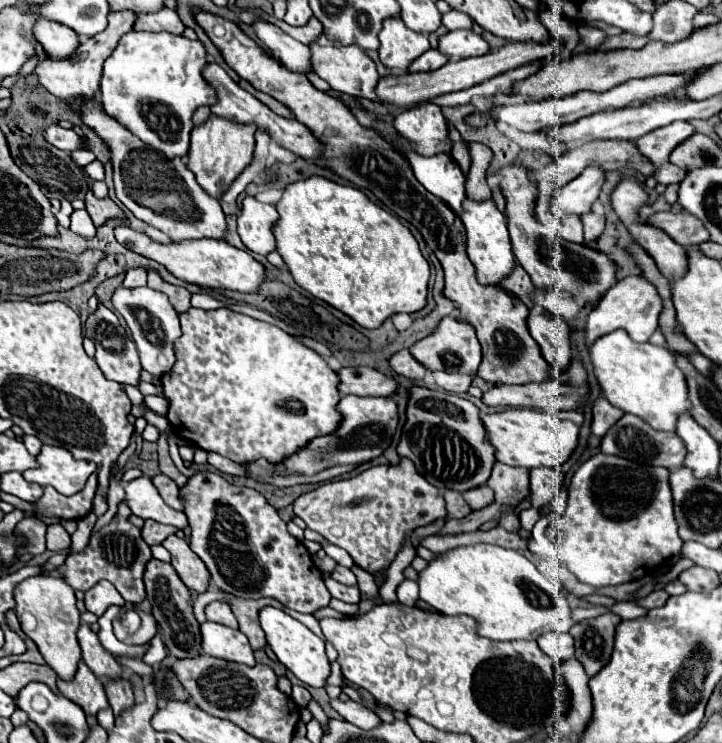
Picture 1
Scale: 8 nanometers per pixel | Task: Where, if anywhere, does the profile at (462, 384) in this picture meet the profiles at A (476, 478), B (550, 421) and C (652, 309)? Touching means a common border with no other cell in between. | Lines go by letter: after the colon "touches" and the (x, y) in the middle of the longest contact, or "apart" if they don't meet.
A: touches (449, 391)
B: apart
C: apart

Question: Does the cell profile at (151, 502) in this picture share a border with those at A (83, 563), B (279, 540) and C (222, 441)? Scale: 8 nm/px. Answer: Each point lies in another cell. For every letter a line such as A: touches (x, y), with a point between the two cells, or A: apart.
A: touches (127, 506)
B: touches (186, 518)
C: apart

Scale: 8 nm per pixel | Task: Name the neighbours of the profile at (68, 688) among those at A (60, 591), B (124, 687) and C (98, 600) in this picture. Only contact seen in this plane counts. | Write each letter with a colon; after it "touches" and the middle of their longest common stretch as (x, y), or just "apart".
A: touches (73, 674)
B: touches (105, 695)
C: apart

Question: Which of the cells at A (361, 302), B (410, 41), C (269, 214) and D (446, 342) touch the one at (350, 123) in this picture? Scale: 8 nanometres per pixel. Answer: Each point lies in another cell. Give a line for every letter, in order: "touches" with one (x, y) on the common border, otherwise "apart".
A: touches (391, 212)
B: apart
C: apart
D: touches (477, 341)

